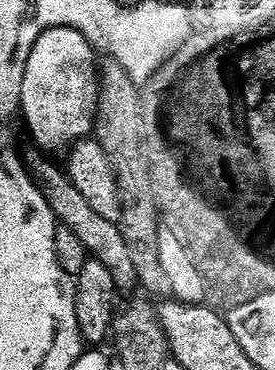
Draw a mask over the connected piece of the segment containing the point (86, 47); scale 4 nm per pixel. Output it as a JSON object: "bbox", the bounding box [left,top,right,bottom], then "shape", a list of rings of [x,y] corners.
{"bbox":[20,26,99,152],"shape":[[[66,26],[51,28],[35,40],[35,48],[31,48],[31,56],[24,59],[23,92],[21,93],[20,113],[25,114],[25,122],[33,133],[38,147],[46,152],[54,152],[61,145],[72,144],[90,137],[95,130],[97,116],[97,96],[99,93],[99,61],[93,45],[78,30]]]}

